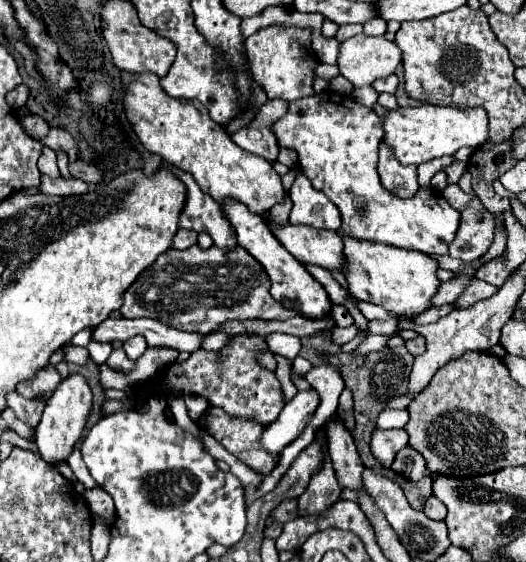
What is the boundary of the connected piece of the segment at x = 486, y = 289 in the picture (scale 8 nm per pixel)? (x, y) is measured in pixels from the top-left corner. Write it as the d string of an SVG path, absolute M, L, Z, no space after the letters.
M473 279L473 281L469 283L467 291L455 301L455 305L457 305L457 309L461 309L461 307L469 307L469 305L481 301L481 299L493 297L493 295L497 293L497 289L499 289L499 287L495 287L495 285L491 285L491 283L485 283L485 281Z

